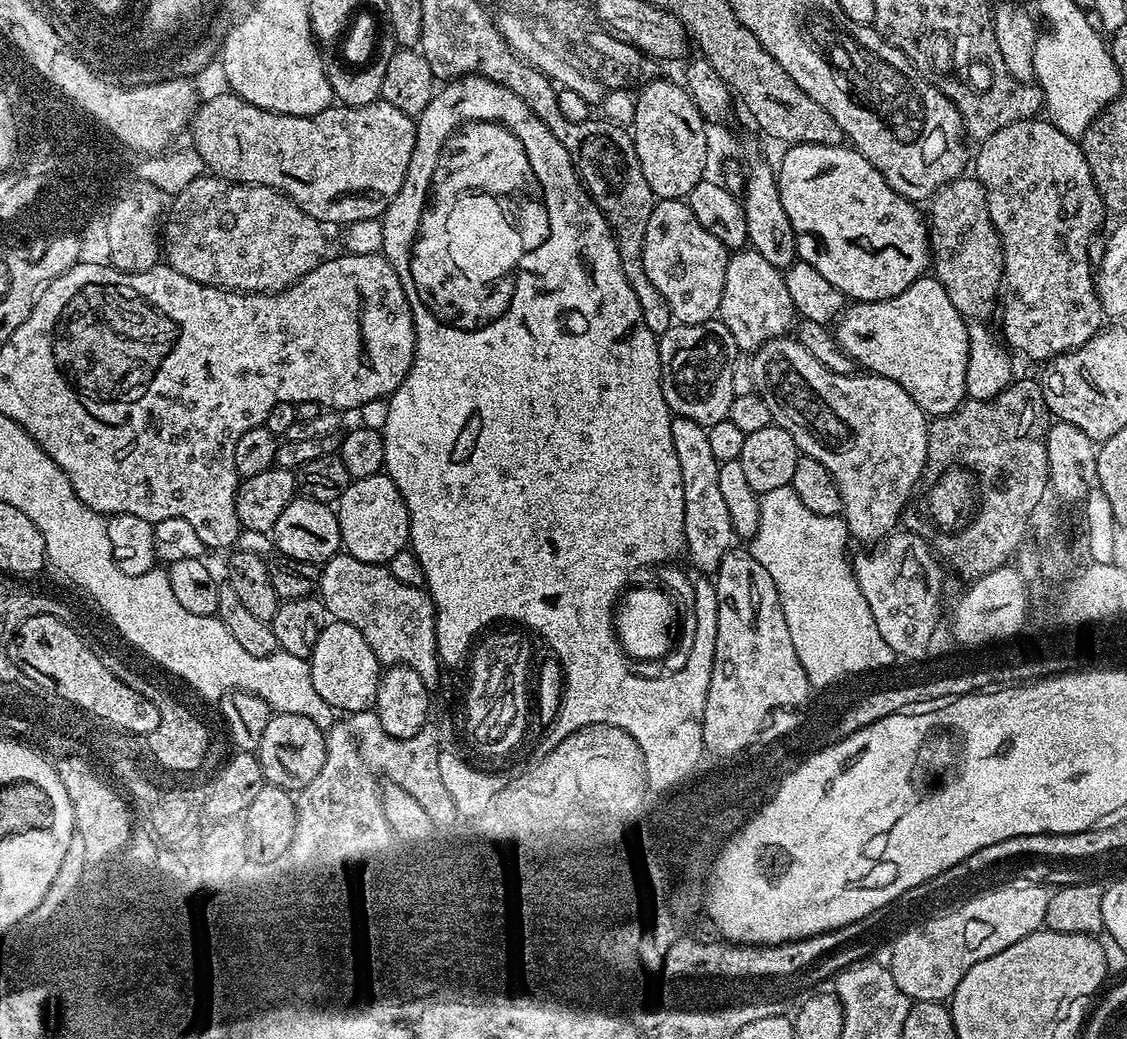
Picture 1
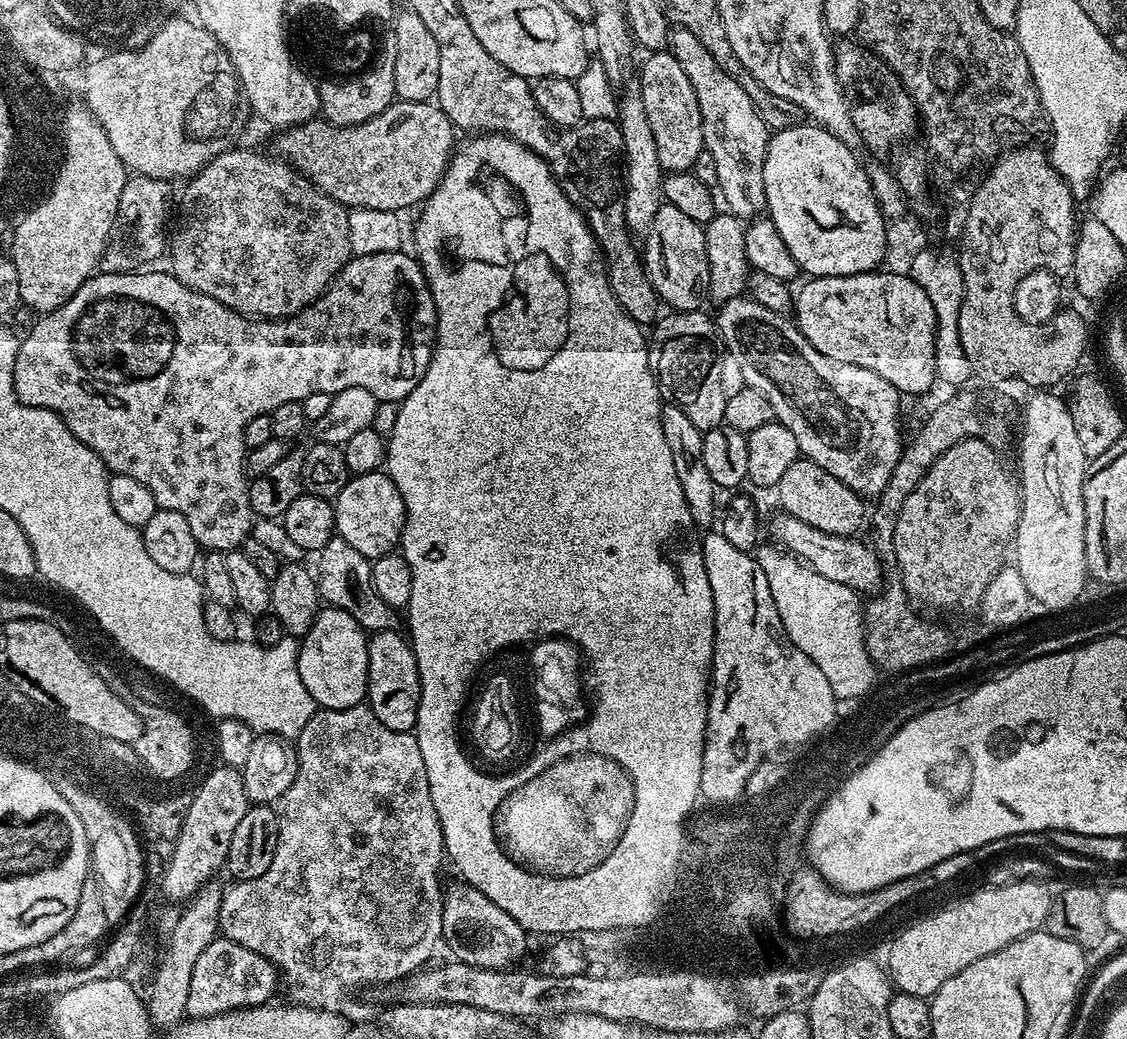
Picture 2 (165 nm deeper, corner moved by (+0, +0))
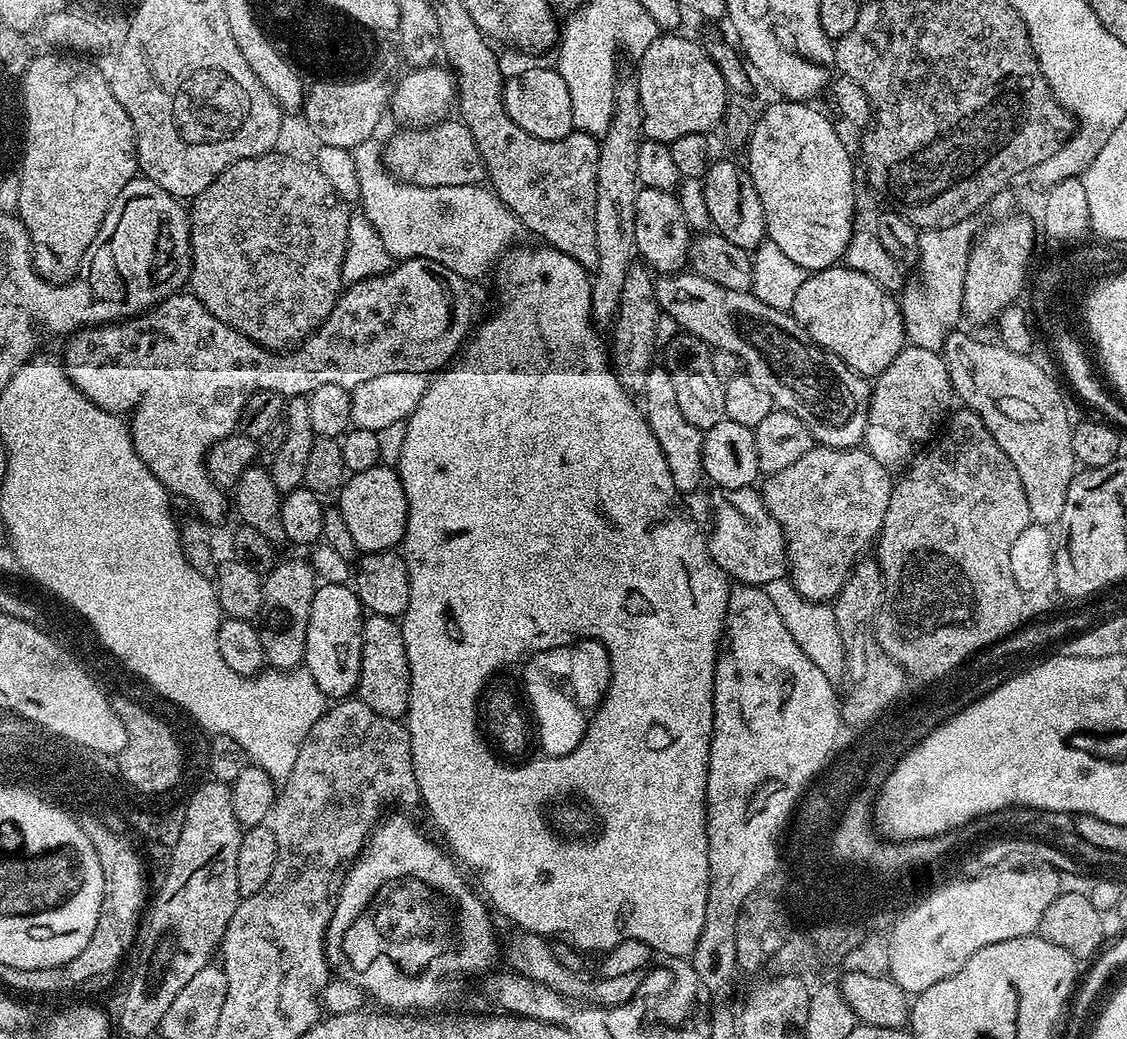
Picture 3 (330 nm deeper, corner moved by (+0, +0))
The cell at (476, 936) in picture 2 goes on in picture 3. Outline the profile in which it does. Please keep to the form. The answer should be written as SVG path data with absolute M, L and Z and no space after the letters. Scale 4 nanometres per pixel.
M525 932L518 935L520 936L511 940L506 950L506 958L509 962L507 965L520 975L532 981L538 981L574 1002L584 1001L588 1004L594 1003L597 1007L613 1008L616 1005L628 1003L636 990L642 986L643 975L640 972L623 974L614 978L600 976L596 980L583 978L582 975L564 966L555 958L548 946L549 941L545 937Z

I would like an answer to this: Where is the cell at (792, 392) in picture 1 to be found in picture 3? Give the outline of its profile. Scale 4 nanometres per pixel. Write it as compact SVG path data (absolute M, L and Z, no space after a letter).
M692 270L661 275L656 280L656 293L661 313L667 319L669 316L680 327L677 329L704 340L713 349L740 356L742 364L746 366L746 375L768 391L773 405L779 411L794 414L794 418L802 418L817 445L825 448L854 448L865 439L869 381L853 372L850 366L846 366L846 362L842 362L842 358L825 348L819 348L791 311L766 306L766 302L759 300L751 291L728 292L726 286L718 286L718 282L710 282Z

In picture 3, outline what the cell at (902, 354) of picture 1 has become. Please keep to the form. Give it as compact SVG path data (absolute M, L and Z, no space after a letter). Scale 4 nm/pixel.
M847 266L805 275L790 311L819 348L842 358L846 366L865 378L882 375L906 345L899 299L874 278Z

